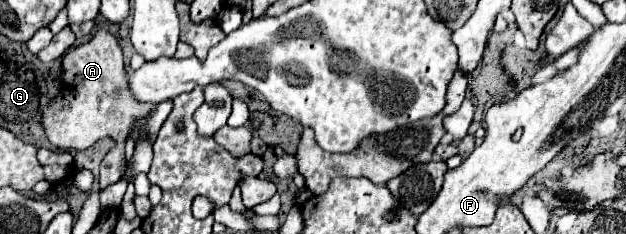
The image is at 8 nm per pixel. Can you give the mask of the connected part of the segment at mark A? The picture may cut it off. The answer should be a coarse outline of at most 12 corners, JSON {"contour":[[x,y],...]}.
{"contour":[[108,30],[68,52],[42,124],[60,150],[116,140],[99,184],[125,174],[124,140],[154,106],[130,94]]}

